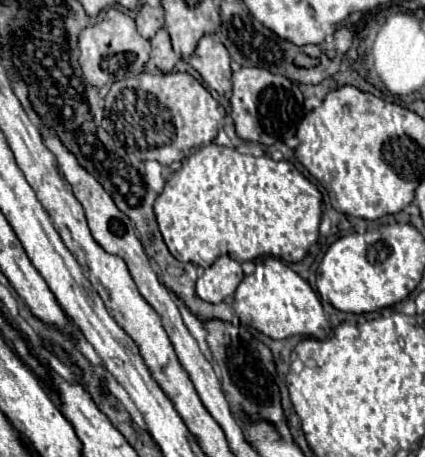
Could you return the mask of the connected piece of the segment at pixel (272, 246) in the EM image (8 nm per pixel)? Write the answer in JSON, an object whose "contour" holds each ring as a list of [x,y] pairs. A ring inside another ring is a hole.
{"contour":[[[209,144],[195,150],[183,160],[183,166],[171,174],[155,200],[155,214],[165,244],[179,262],[193,262],[195,256],[199,256],[201,262],[213,264],[223,254],[229,254],[237,262],[255,260],[259,256],[301,262],[309,246],[319,238],[321,192],[287,160],[275,162],[269,156],[255,158],[235,148]]]}

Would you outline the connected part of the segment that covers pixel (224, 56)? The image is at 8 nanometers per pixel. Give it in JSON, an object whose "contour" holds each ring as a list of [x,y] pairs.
{"contour":[[[203,36],[189,58],[189,64],[201,74],[205,84],[219,94],[227,94],[231,90],[229,62],[231,58],[227,48],[215,36]]]}

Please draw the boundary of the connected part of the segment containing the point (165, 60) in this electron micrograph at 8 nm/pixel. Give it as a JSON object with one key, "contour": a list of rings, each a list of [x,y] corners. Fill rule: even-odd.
{"contour":[[[161,28],[153,38],[151,38],[151,60],[155,62],[155,66],[163,72],[169,72],[175,68],[177,64],[177,54],[173,52],[171,48],[171,42],[169,42],[169,34],[165,28]]]}

